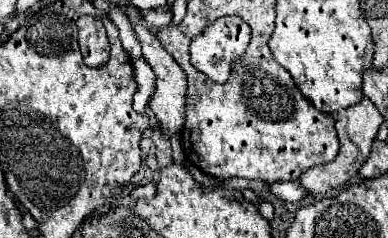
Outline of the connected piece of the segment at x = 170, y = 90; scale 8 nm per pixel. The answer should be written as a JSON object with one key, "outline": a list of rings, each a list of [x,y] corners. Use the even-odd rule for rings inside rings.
{"outline":[[[133,24],[133,30],[135,30],[135,36],[137,36],[137,42],[141,44],[143,58],[149,62],[149,66],[157,74],[157,88],[153,92],[149,108],[159,118],[159,122],[163,126],[163,134],[169,138],[173,132],[179,132],[183,128],[183,122],[185,122],[185,72],[171,58],[171,54],[159,44],[159,40],[157,40],[153,30],[149,30],[149,28],[141,26],[141,24]]]}

